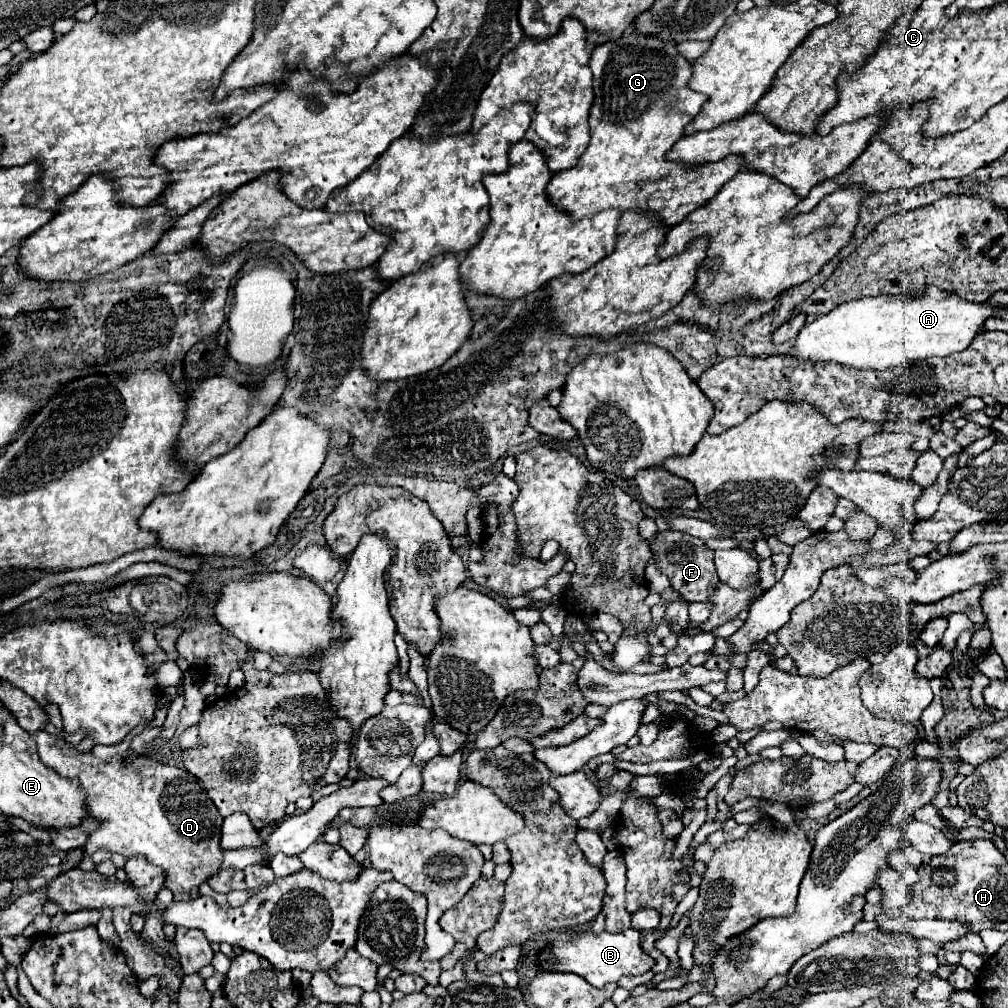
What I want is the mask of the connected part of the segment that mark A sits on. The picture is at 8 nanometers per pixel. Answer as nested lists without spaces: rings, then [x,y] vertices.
[[[928,286],[912,298],[904,294],[858,298],[836,306],[832,312],[818,316],[810,324],[804,324],[792,356],[870,370],[886,370],[928,356],[950,356],[954,352],[964,352],[972,340],[984,332],[984,322],[994,318],[1000,308],[1004,306],[968,302],[934,286]]]

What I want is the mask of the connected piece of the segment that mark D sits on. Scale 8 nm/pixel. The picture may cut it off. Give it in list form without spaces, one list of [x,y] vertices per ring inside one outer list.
[[[48,732],[32,736],[46,766],[64,778],[80,778],[82,788],[88,792],[90,816],[102,820],[102,826],[90,834],[84,846],[88,856],[100,848],[112,854],[118,852],[124,858],[142,856],[162,868],[166,876],[162,886],[174,894],[174,900],[194,900],[200,896],[198,888],[216,876],[222,864],[220,828],[224,818],[196,776],[184,768],[134,754],[134,750],[102,760],[92,752],[78,752],[72,744]]]

